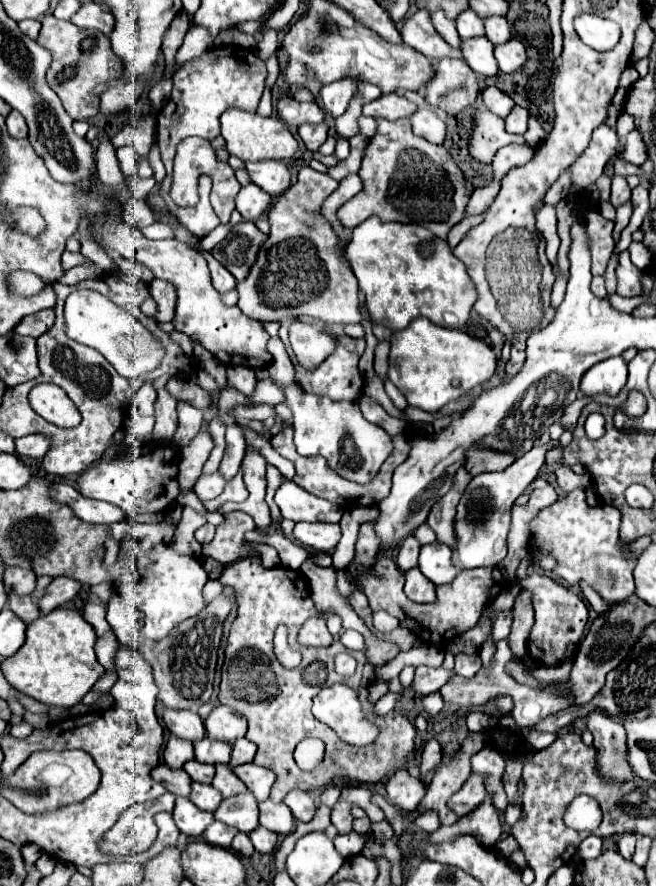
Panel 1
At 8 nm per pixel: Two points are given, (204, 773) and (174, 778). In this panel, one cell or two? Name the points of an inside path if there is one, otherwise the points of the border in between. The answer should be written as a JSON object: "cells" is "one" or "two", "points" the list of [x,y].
{"cells":"two","points":[[183,768],[189,774],[189,777],[191,777],[191,779],[194,782]]}

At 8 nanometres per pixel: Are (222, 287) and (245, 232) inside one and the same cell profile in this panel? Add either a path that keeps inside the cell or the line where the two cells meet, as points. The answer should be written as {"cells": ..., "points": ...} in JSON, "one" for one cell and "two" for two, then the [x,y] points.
{"cells":"two","points":[[211,252],[212,256],[223,267],[226,267],[238,282]]}

